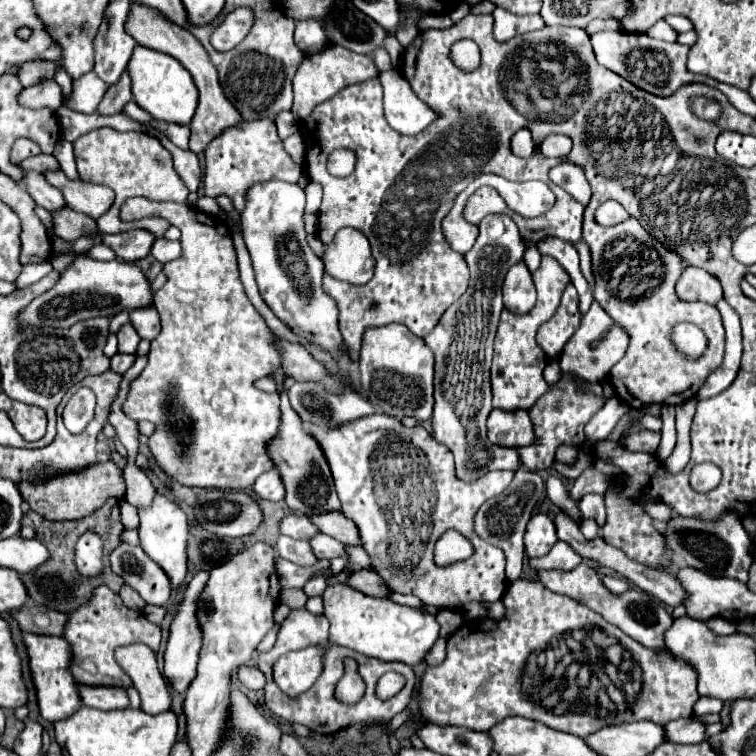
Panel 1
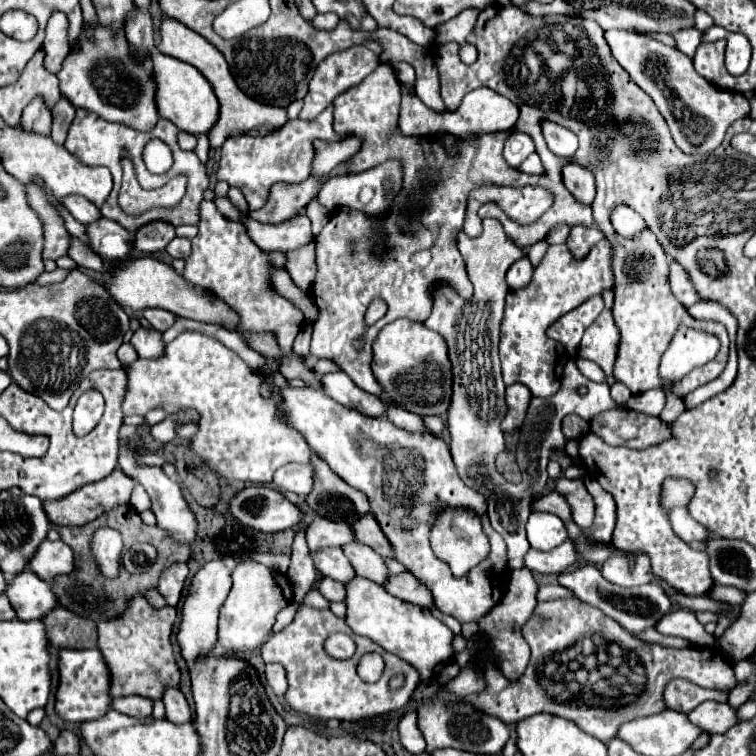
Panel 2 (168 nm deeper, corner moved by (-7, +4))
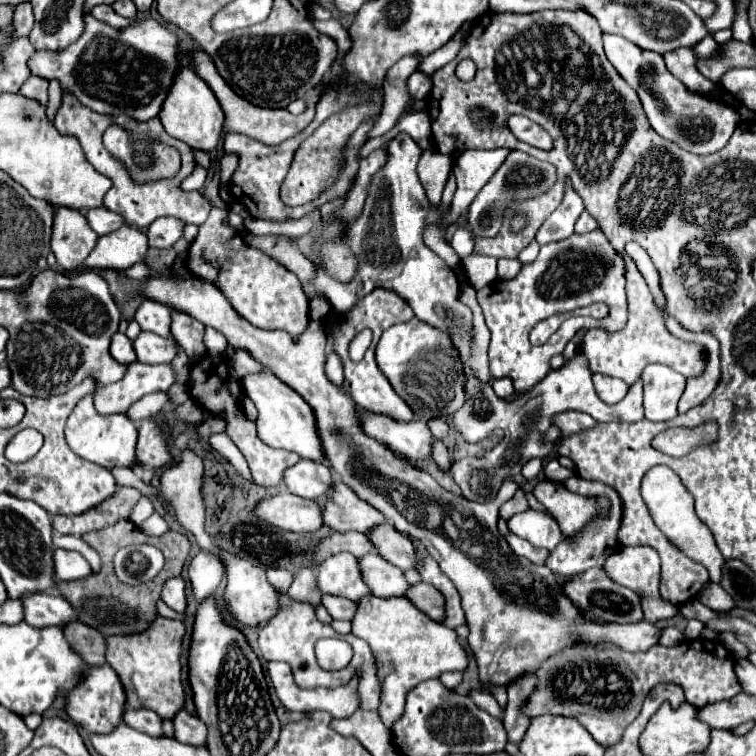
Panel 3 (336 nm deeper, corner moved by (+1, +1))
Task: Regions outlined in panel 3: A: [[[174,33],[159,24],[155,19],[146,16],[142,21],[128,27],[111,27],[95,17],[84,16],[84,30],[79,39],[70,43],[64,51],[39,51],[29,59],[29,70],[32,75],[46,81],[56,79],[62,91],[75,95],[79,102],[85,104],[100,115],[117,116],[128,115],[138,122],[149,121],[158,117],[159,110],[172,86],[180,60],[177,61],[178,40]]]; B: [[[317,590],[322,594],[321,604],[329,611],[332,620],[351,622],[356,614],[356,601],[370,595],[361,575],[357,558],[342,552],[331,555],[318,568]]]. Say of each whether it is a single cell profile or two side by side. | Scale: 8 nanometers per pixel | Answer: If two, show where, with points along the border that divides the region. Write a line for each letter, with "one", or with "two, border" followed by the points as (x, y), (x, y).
A: one
B: two, border (322, 594), (335, 594), (355, 602)

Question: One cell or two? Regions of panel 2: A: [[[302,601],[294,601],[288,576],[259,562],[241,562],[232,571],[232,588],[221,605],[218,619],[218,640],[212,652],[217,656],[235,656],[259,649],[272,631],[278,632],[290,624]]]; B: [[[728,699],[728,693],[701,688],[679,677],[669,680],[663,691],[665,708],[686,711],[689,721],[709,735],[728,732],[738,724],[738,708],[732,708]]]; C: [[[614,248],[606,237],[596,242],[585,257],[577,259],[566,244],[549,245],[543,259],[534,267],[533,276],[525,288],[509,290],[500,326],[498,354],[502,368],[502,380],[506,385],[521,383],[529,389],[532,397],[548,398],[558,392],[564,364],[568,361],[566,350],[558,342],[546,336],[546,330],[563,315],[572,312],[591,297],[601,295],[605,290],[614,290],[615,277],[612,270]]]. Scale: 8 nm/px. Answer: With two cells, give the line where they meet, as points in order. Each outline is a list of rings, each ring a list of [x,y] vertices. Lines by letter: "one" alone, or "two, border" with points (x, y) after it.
A: two, border (293, 601), (275, 617), (272, 630)
B: two, border (727, 701), (709, 699), (699, 703), (687, 712)
C: one

